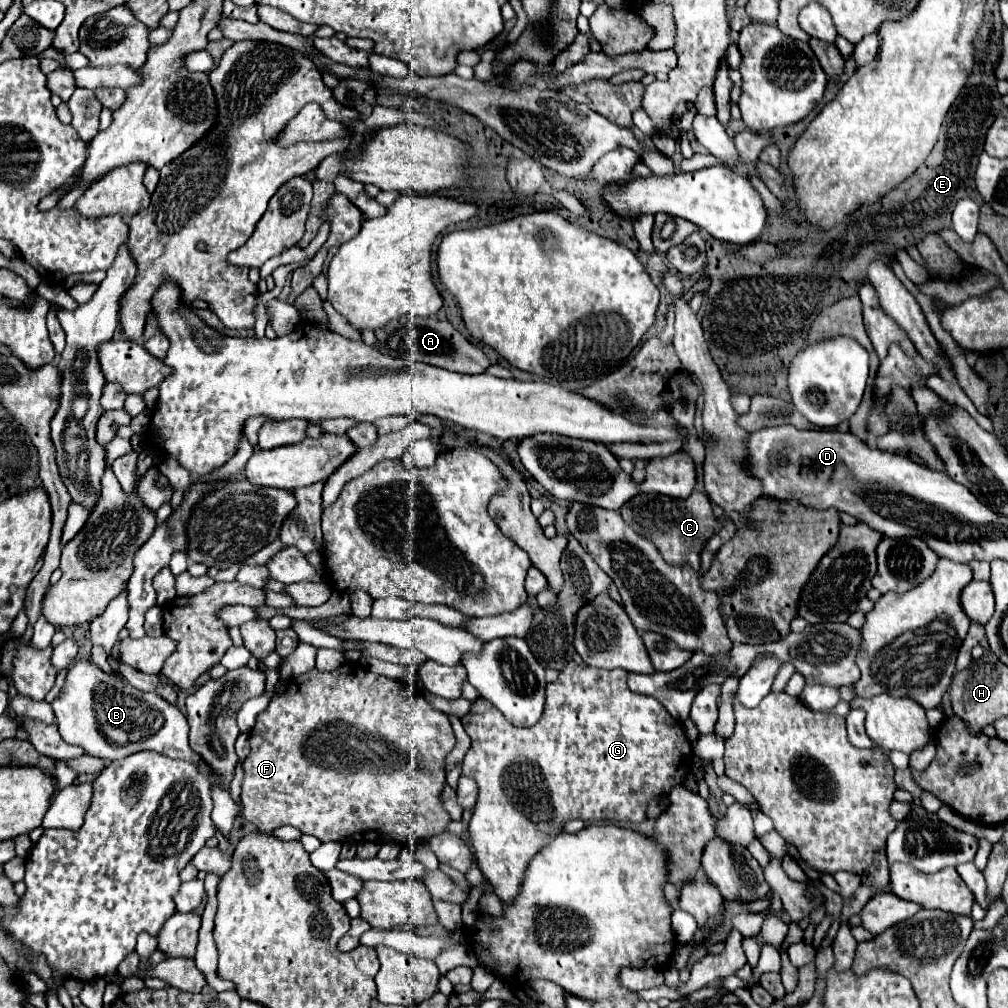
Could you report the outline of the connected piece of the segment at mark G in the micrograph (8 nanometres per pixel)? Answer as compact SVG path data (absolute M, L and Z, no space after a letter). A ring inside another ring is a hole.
M575 660L569 662L561 670L559 680L547 684L543 716L529 728L517 728L507 722L485 698L475 700L461 722L471 738L471 748L463 760L463 776L473 778L479 788L479 798L469 822L469 838L483 876L493 886L493 892L505 902L517 896L527 864L541 846L563 830L565 822L573 818L643 822L647 802L653 796L669 794L681 784L681 764L683 778L691 770L691 742L681 722L675 722L675 718L671 720L669 712L655 698L631 692L627 688L625 670L583 668Z

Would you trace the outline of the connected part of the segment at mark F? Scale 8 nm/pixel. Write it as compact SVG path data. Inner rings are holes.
M345 662L337 670L331 670L331 672L321 672L321 670L313 668L313 678L309 678L309 674L295 676L287 684L287 690L283 694L277 694L275 698L271 698L269 706L257 716L257 722L249 734L249 744L251 744L251 752L243 760L245 780L243 780L241 802L243 802L243 816L251 824L255 824L257 830L261 830L261 832L271 832L275 828L289 824L289 826L299 828L303 834L311 834L311 836L319 838L321 842L417 844L417 842L423 842L435 834L441 834L445 830L445 824L449 822L447 812L439 804L439 794L445 786L445 756L455 746L455 736L453 736L447 714L431 708L423 696L407 696L405 698L405 688L393 678L373 674L369 670L367 670L367 678L365 678L365 666L359 662ZM347 726L351 732L349 736L353 736L353 744L347 744ZM363 738L369 738L369 740L381 742L381 744L365 744Z

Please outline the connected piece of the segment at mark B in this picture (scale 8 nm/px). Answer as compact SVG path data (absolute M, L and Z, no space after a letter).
M81 660L73 668L69 668L65 686L53 700L53 710L59 720L57 728L61 738L67 744L85 748L85 752L91 756L103 760L121 760L141 750L153 750L167 754L169 758L193 762L193 766L197 766L201 774L209 774L209 784L213 786L213 824L225 836L229 836L241 804L231 798L229 790L221 790L221 786L217 786L217 774L213 774L213 770L209 770L209 766L201 762L201 756L191 750L189 724L187 718L177 710L177 706L169 704L155 692L141 692L125 680L109 678L109 674L99 670L95 664Z

